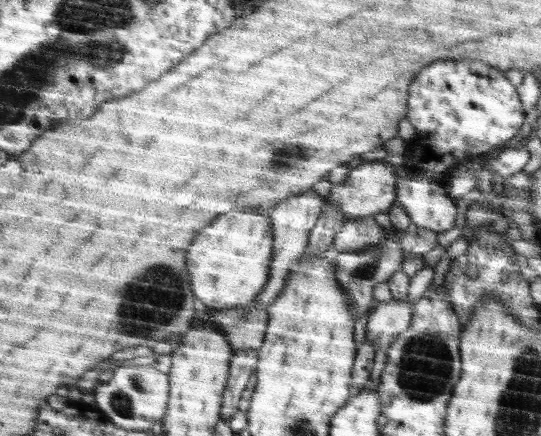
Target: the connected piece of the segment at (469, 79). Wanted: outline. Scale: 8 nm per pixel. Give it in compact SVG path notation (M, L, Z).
M464 59L458 61L451 60L436 62L436 66L428 66L428 68L424 68L424 74L420 74L420 78L418 78L418 76L416 77L414 86L411 86L411 100L409 101L409 106L411 106L411 108L407 114L406 120L408 120L408 122L419 131L419 140L412 140L407 143L407 152L405 153L407 164L404 169L397 170L398 184L396 185L398 187L398 194L395 198L395 202L398 202L398 205L402 205L402 209L406 209L411 224L415 224L420 228L427 228L436 233L454 228L456 214L458 214L458 212L456 212L456 204L446 196L446 191L442 188L442 185L439 182L445 180L445 178L449 178L449 174L454 175L457 172L460 163L464 162L467 158L478 156L482 153L490 153L492 150L504 144L508 144L508 141L516 136L516 132L520 130L520 126L522 126L522 122L524 122L524 112L522 112L523 104L520 104L516 92L517 90L514 88L514 84L507 79L507 75L504 71L496 70L496 67L490 66L487 62L481 60Z

